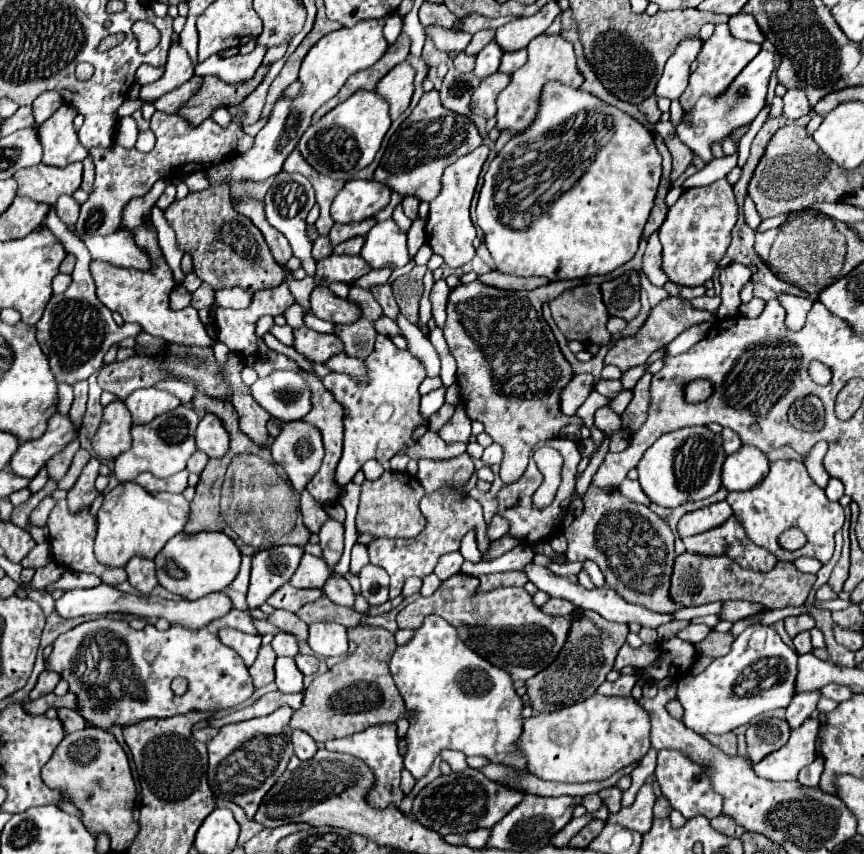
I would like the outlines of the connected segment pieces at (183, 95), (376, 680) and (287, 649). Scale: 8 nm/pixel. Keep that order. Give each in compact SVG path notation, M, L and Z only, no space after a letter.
M194 75L194 77L192 77L190 81L186 81L184 85L172 89L170 93L166 93L166 95L162 95L158 101L154 101L154 107L156 107L158 111L162 111L162 113L178 113L180 107L182 107L182 103L190 101L192 93L198 93L198 87L200 87L200 85L202 85L202 77Z
M358 625L348 629L348 639L358 643L358 649L352 657L342 659L338 665L318 675L310 687L304 691L304 703L294 711L290 719L290 729L300 729L308 733L314 741L328 741L344 735L364 731L376 723L396 721L400 715L406 715L404 701L390 677L388 661L396 649L394 635L382 627Z
M278 633L272 639L272 649L276 651L276 655L286 655L286 657L294 657L298 653L298 641L294 635L290 633Z

